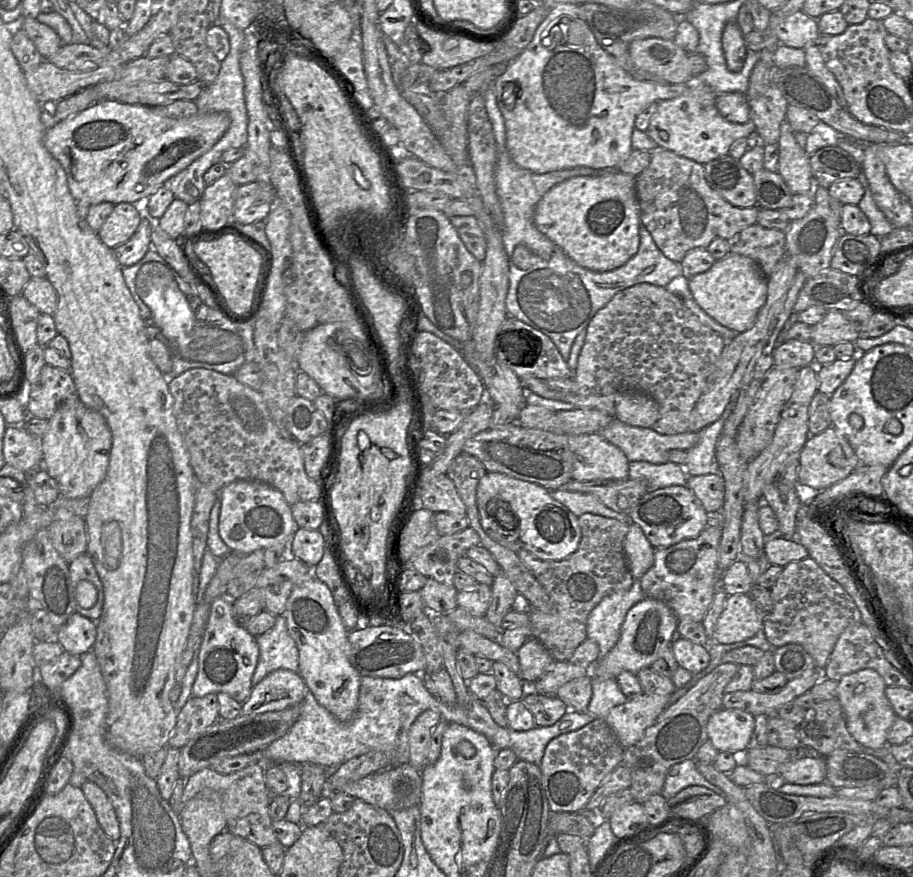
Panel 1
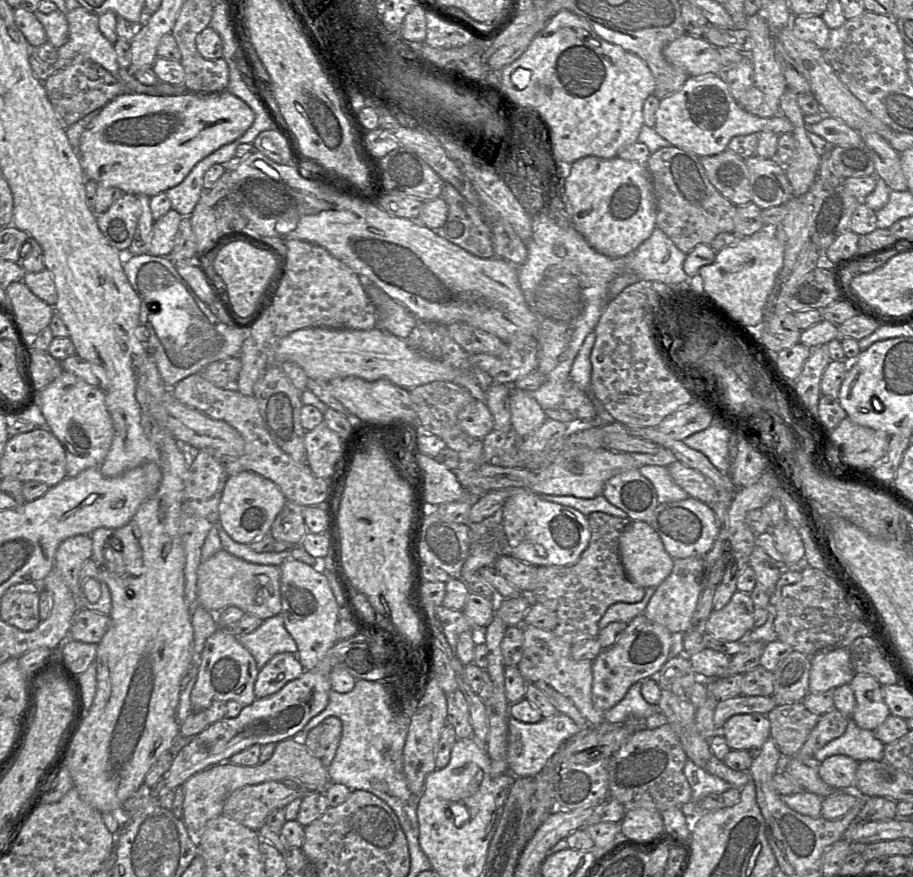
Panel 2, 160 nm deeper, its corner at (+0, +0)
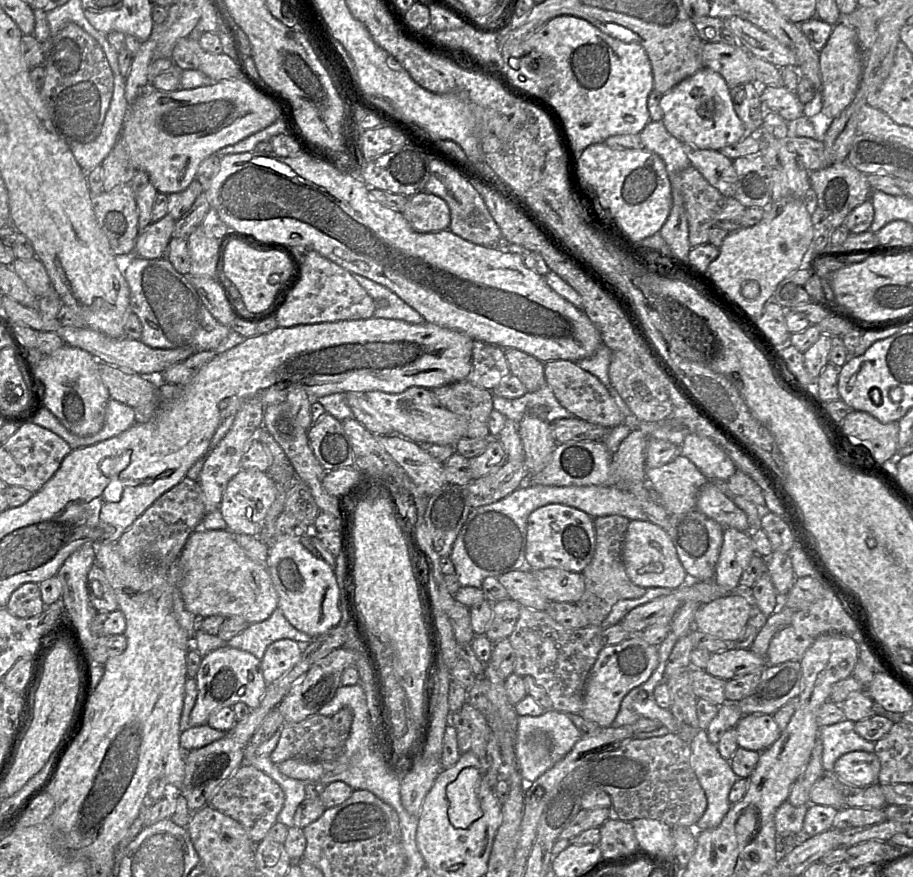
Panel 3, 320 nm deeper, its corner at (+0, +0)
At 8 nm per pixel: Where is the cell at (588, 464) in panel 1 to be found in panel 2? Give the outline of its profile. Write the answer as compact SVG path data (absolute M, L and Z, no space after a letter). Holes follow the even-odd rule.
M637 469L611 477L605 483L602 495L623 510L630 520L649 524L659 505L654 486Z

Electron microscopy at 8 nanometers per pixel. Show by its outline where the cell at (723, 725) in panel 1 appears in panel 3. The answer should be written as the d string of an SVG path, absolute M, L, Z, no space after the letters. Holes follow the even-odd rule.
M743 715L734 727L738 747L762 752L770 747L781 732L773 715Z

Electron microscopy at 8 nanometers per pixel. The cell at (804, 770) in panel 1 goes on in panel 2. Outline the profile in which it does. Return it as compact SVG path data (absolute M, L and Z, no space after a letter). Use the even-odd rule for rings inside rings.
M833 755L821 762L821 779L838 790L853 791L858 762L846 755Z

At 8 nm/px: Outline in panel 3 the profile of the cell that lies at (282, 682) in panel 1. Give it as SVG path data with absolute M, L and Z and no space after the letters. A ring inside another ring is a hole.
M281 639L270 644L261 660L267 686L291 670L300 661L302 652L302 644L294 640Z

